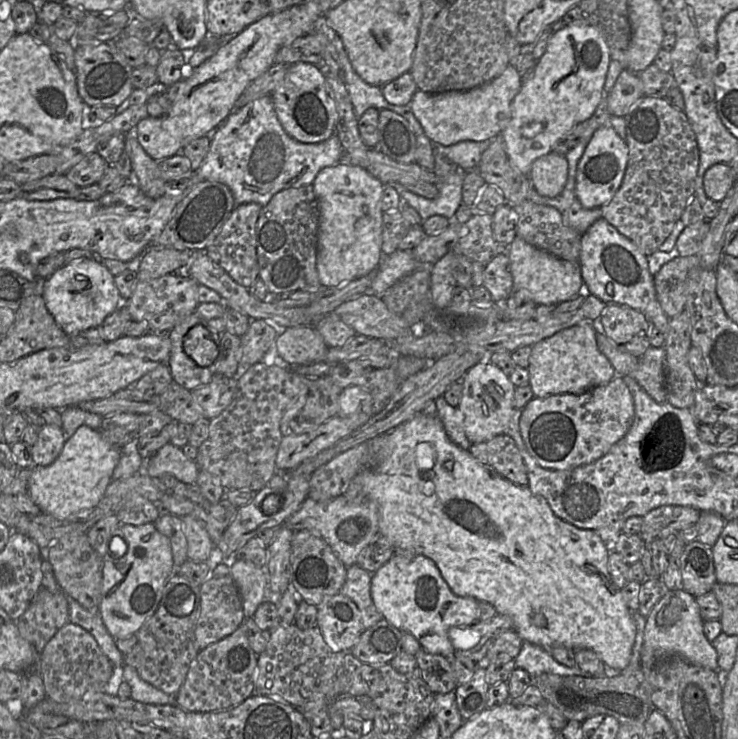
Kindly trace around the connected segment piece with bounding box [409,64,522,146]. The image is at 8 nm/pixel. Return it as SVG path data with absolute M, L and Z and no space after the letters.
M508 64L501 74L469 90L426 93L417 89L409 105L432 142L450 146L465 140L484 141L500 134L509 123L511 102L521 84L517 69Z

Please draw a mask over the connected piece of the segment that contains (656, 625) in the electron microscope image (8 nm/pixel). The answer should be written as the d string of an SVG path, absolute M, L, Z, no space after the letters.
M684 589L665 590L662 598L646 617L644 641L641 650L641 670L651 670L660 660L681 657L690 663L717 671L718 654L704 634L704 620L694 596Z

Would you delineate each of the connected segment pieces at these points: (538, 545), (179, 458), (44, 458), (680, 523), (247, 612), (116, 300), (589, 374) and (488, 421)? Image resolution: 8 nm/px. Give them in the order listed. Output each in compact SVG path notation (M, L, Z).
M423 413L400 424L391 431L378 435L368 441L368 462L359 471L365 500L373 505L378 516L379 533L384 535L394 549L394 554L404 556L423 555L431 559L439 569L451 591L460 597L471 597L478 602L492 604L497 614L509 616L513 621L513 630L523 641L550 650L555 646L567 648L591 649L604 664L612 669L623 671L629 664L636 637L636 625L632 611L627 606L621 590L613 583L609 573L610 548L601 537L592 530L578 528L555 515L546 499L534 495L528 486L519 486L500 476L490 466L480 463L469 450L453 443L438 417L429 417Z
M170 442L144 461L144 472L151 478L169 473L186 485L197 482L199 467L195 460L187 458L182 449Z
M45 424L40 427L37 440L32 446L32 459L37 466L48 466L59 456L64 441L60 426Z
M660 506L642 517L642 528L637 535L649 545L656 538L694 526L698 522L700 514L701 511L691 507Z
M231 560L230 571L241 596L245 618L252 618L258 606L267 600L267 573L250 561Z
M72 260L60 267L45 279L42 297L47 310L68 337L99 327L123 303L115 277L97 260Z
M579 323L563 329L532 346L528 366L529 386L537 398L555 394L582 394L605 385L617 375L614 367L597 346L598 323Z
M488 359L473 366L461 380L462 398L457 406L464 415L464 431L471 444L488 441L506 433L515 408L513 398L516 387L499 367Z

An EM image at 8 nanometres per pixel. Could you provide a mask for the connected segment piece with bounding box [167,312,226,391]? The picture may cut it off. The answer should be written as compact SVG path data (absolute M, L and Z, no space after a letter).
M196 312L187 316L181 323L168 331L170 355L167 363L173 381L190 391L209 383L212 377L217 374L217 368L223 360L222 352L219 352L217 359L212 365L200 367L185 353L184 340L189 331L197 325L207 328L219 346L222 343L222 336L226 332L218 331Z

